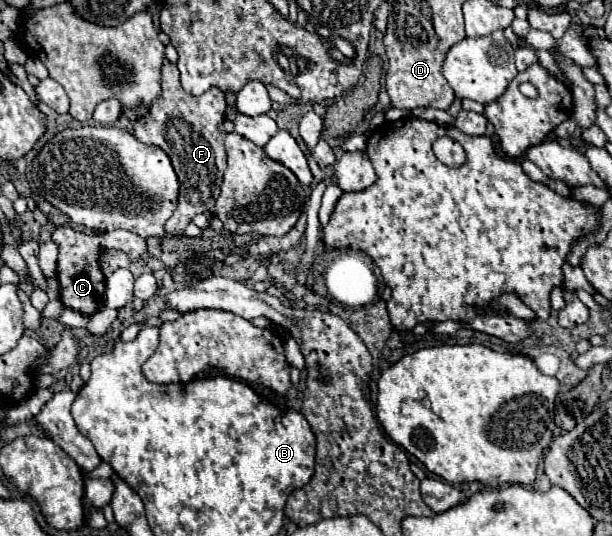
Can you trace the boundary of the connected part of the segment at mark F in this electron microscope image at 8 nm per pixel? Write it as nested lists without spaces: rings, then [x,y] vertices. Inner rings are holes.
[[[164,61],[162,67],[162,95],[152,101],[148,113],[140,117],[132,129],[132,135],[146,143],[160,147],[172,161],[172,167],[180,181],[178,207],[166,221],[166,231],[170,235],[182,235],[194,215],[208,215],[220,195],[222,175],[226,171],[226,149],[224,149],[224,93],[218,87],[208,89],[202,97],[186,93],[180,85],[178,67]]]

